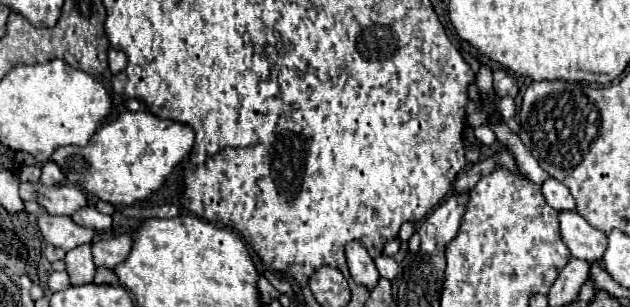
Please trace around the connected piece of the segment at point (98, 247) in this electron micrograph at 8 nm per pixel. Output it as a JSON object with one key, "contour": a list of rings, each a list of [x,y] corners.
{"contour":[[[133,232],[119,234],[109,240],[101,240],[93,244],[93,262],[95,268],[107,268],[113,270],[117,264],[121,264],[133,246]]]}

